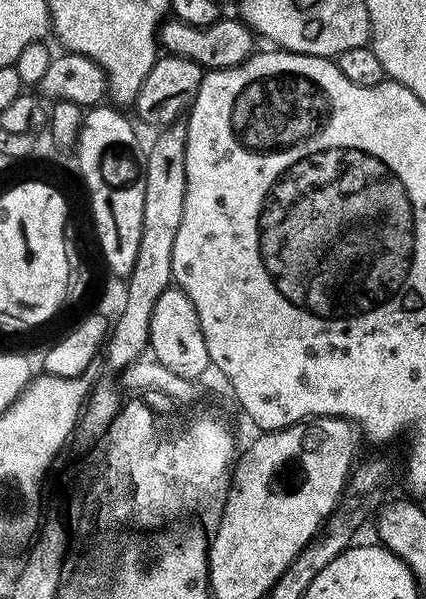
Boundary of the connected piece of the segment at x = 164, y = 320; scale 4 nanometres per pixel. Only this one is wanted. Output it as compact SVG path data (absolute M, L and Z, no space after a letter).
M178 286L167 288L161 298L157 298L157 306L153 306L153 318L149 320L149 352L166 369L185 379L206 377L207 368L209 372L212 367L209 350L205 350L205 334L201 330L197 310Z

